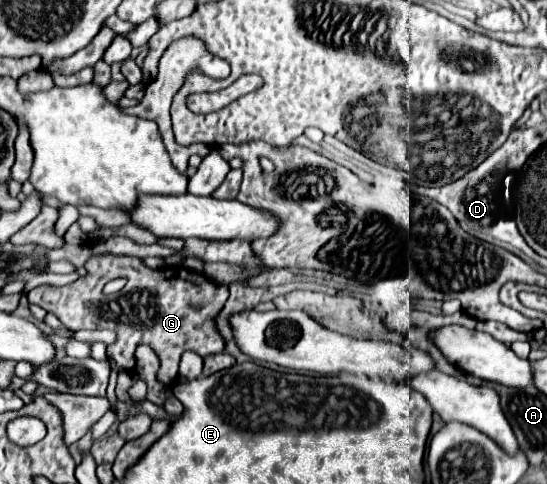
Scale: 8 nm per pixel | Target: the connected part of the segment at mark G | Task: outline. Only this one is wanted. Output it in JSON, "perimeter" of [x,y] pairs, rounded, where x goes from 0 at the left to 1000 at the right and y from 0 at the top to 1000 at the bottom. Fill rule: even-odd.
{"perimeter":[[[179,527],[157,539],[161,568],[121,593],[66,593],[51,601],[51,622],[99,647],[110,667],[132,684],[143,680],[201,680],[212,688],[212,709],[194,725],[197,742],[223,767],[249,767],[245,725],[252,713],[274,713],[289,742],[289,787],[303,800],[325,787],[325,746],[336,725],[355,725],[366,738],[406,729],[410,705],[395,680],[395,655],[417,618],[417,589],[395,589],[373,564],[340,552],[271,556],[252,531]],[[216,572],[230,572],[219,605],[190,614],[186,593]]]}

